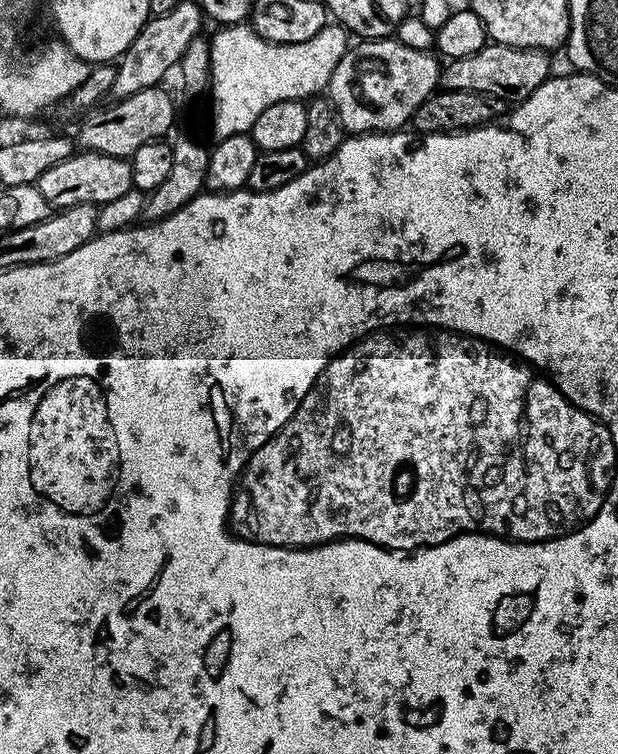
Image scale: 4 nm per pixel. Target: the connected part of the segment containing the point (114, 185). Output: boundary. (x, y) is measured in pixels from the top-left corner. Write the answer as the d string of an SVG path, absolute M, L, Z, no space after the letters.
M76 150L70 158L66 158L66 162L50 166L50 170L36 180L35 186L53 210L83 204L109 204L114 202L114 198L122 198L122 194L133 191L132 165L122 156Z

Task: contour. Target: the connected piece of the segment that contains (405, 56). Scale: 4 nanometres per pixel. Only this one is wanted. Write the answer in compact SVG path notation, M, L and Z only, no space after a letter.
M395 38L360 40L334 66L326 98L345 133L394 132L403 129L414 110L437 91L441 71L441 61L431 51L414 50Z

